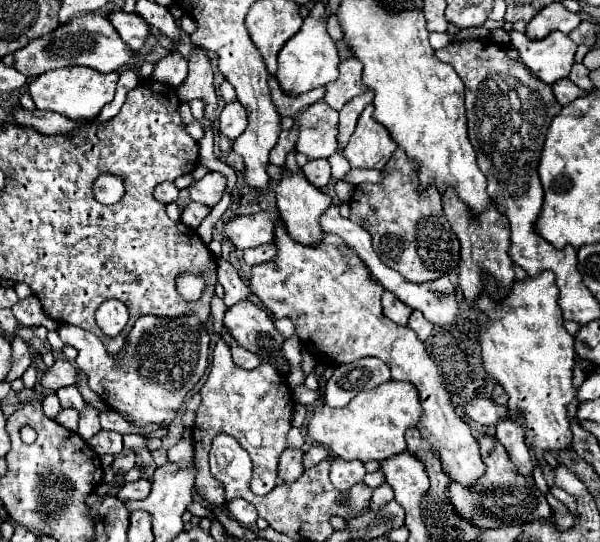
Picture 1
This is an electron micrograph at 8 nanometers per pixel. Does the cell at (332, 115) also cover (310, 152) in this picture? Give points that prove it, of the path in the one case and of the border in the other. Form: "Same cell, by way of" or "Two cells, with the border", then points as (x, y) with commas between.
Same cell, by way of (320, 133)

